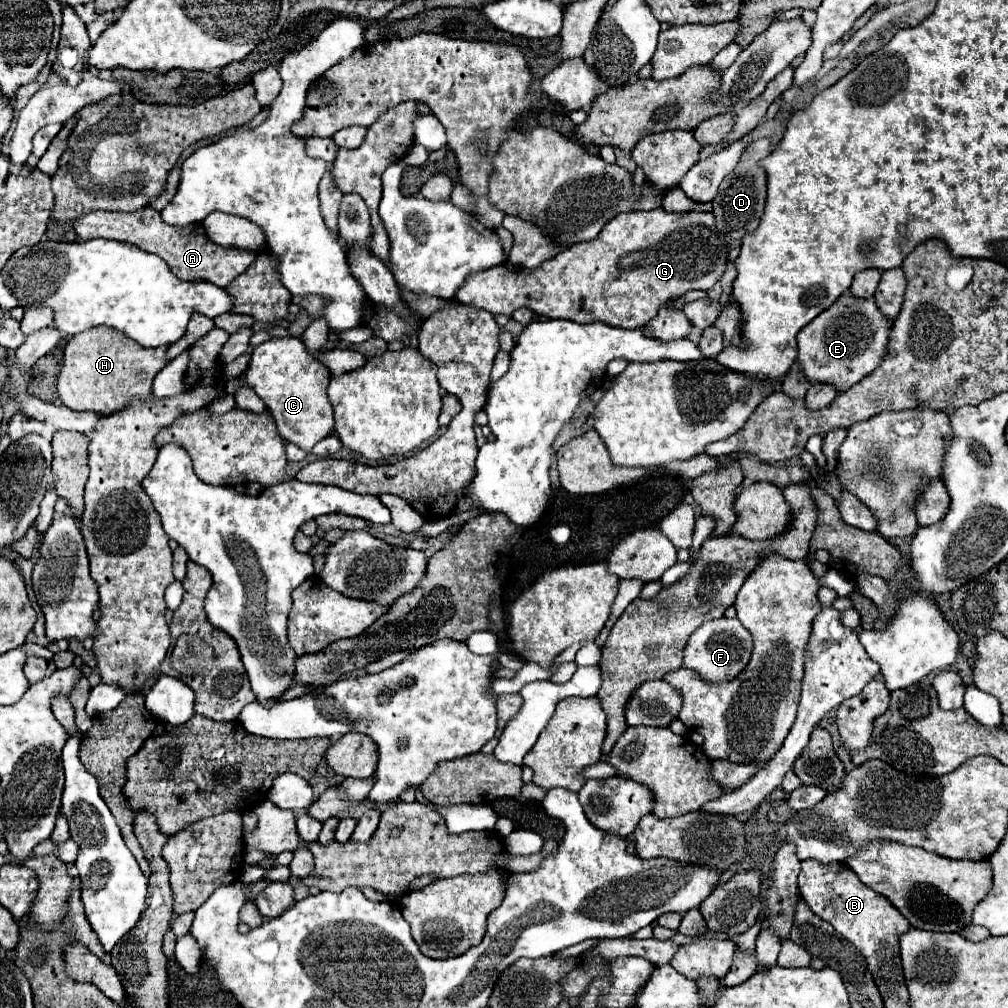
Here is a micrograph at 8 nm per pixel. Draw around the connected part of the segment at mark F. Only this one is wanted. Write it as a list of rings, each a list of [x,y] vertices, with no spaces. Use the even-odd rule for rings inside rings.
[[[719,618],[713,622],[705,622],[701,628],[693,632],[693,636],[685,646],[683,666],[699,672],[699,676],[703,676],[703,680],[709,680],[709,682],[731,680],[743,670],[743,666],[747,666],[751,658],[751,648],[753,648],[751,634],[743,628],[743,624],[737,618],[733,620]]]

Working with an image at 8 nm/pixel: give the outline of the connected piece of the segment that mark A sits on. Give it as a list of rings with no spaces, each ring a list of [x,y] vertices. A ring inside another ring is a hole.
[[[143,208],[131,214],[113,214],[113,212],[91,212],[75,220],[75,230],[81,240],[91,240],[91,238],[107,238],[107,240],[123,240],[139,246],[145,252],[153,252],[161,256],[177,274],[181,280],[207,280],[215,282],[219,286],[227,286],[233,282],[239,274],[243,274],[251,262],[255,260],[255,252],[251,250],[241,250],[241,248],[227,248],[219,246],[213,240],[207,240],[205,230],[201,224],[189,224],[189,226],[169,226],[161,220],[161,214],[155,208]]]

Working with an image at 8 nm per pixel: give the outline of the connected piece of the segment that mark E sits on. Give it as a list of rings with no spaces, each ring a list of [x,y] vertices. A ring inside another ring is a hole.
[[[845,292],[831,308],[821,312],[819,318],[799,332],[797,360],[811,382],[829,382],[843,392],[879,366],[887,348],[889,332],[891,324],[881,316],[873,298],[863,300]]]

